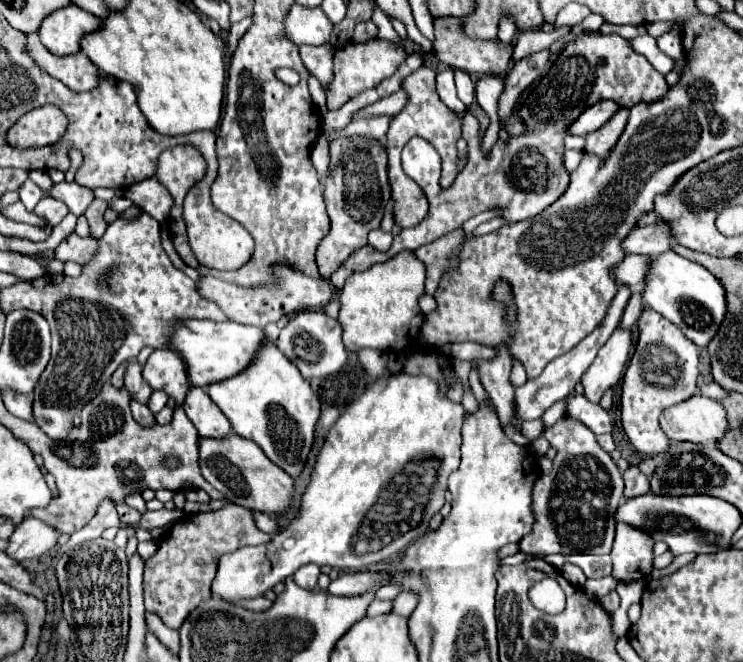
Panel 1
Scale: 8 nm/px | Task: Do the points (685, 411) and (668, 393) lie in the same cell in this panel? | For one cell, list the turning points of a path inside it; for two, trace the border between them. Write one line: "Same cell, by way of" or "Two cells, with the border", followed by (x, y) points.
Two cells, with the border (671, 441), (660, 426), (659, 419), (662, 412), (680, 402), (693, 398), (698, 392)

